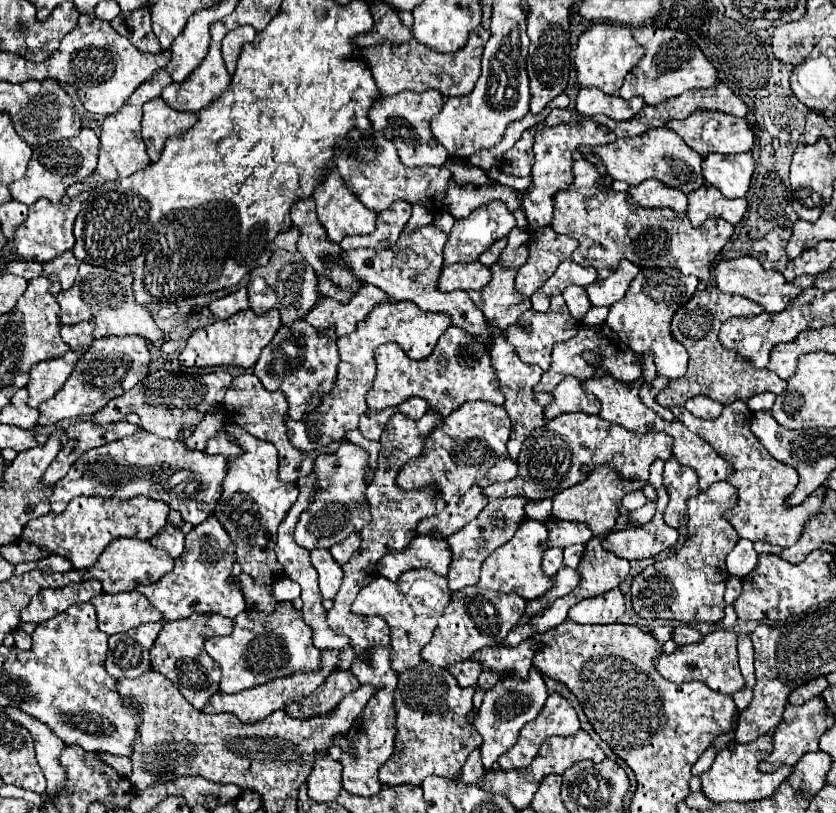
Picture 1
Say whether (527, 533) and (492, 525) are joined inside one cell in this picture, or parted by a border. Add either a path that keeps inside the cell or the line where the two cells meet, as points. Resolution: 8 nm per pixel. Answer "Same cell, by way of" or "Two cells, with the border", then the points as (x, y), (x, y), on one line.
Two cells, with the border (492, 554), (499, 547), (503, 547), (504, 544), (512, 540), (520, 524), (527, 520), (527, 518)

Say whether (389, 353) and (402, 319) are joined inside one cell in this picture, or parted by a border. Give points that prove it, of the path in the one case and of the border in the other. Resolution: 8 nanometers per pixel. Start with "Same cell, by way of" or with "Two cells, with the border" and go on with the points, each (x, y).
Two cells, with the border (372, 389), (377, 372), (375, 351), (382, 344), (387, 344), (388, 342), (398, 343), (406, 353), (406, 356), (412, 360), (427, 358), (432, 352)

